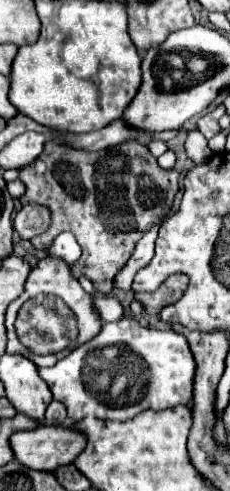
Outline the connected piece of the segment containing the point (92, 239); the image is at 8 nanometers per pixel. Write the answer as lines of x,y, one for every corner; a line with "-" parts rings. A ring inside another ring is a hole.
48,140
38,160
20,170
20,180
26,184
26,194
20,198
22,204
42,204
52,210
52,226
32,238
32,246
44,250
50,246
50,232
70,230
82,248
82,256
72,264
70,272
76,278
90,278
100,294
112,292
116,272
132,256
136,242
152,226
162,224
178,192
178,170
160,168
152,152
136,140
100,152
76,150
-
36,164
44,164
46,170
38,174
-
128,212
132,212
136,222
134,232
124,228

